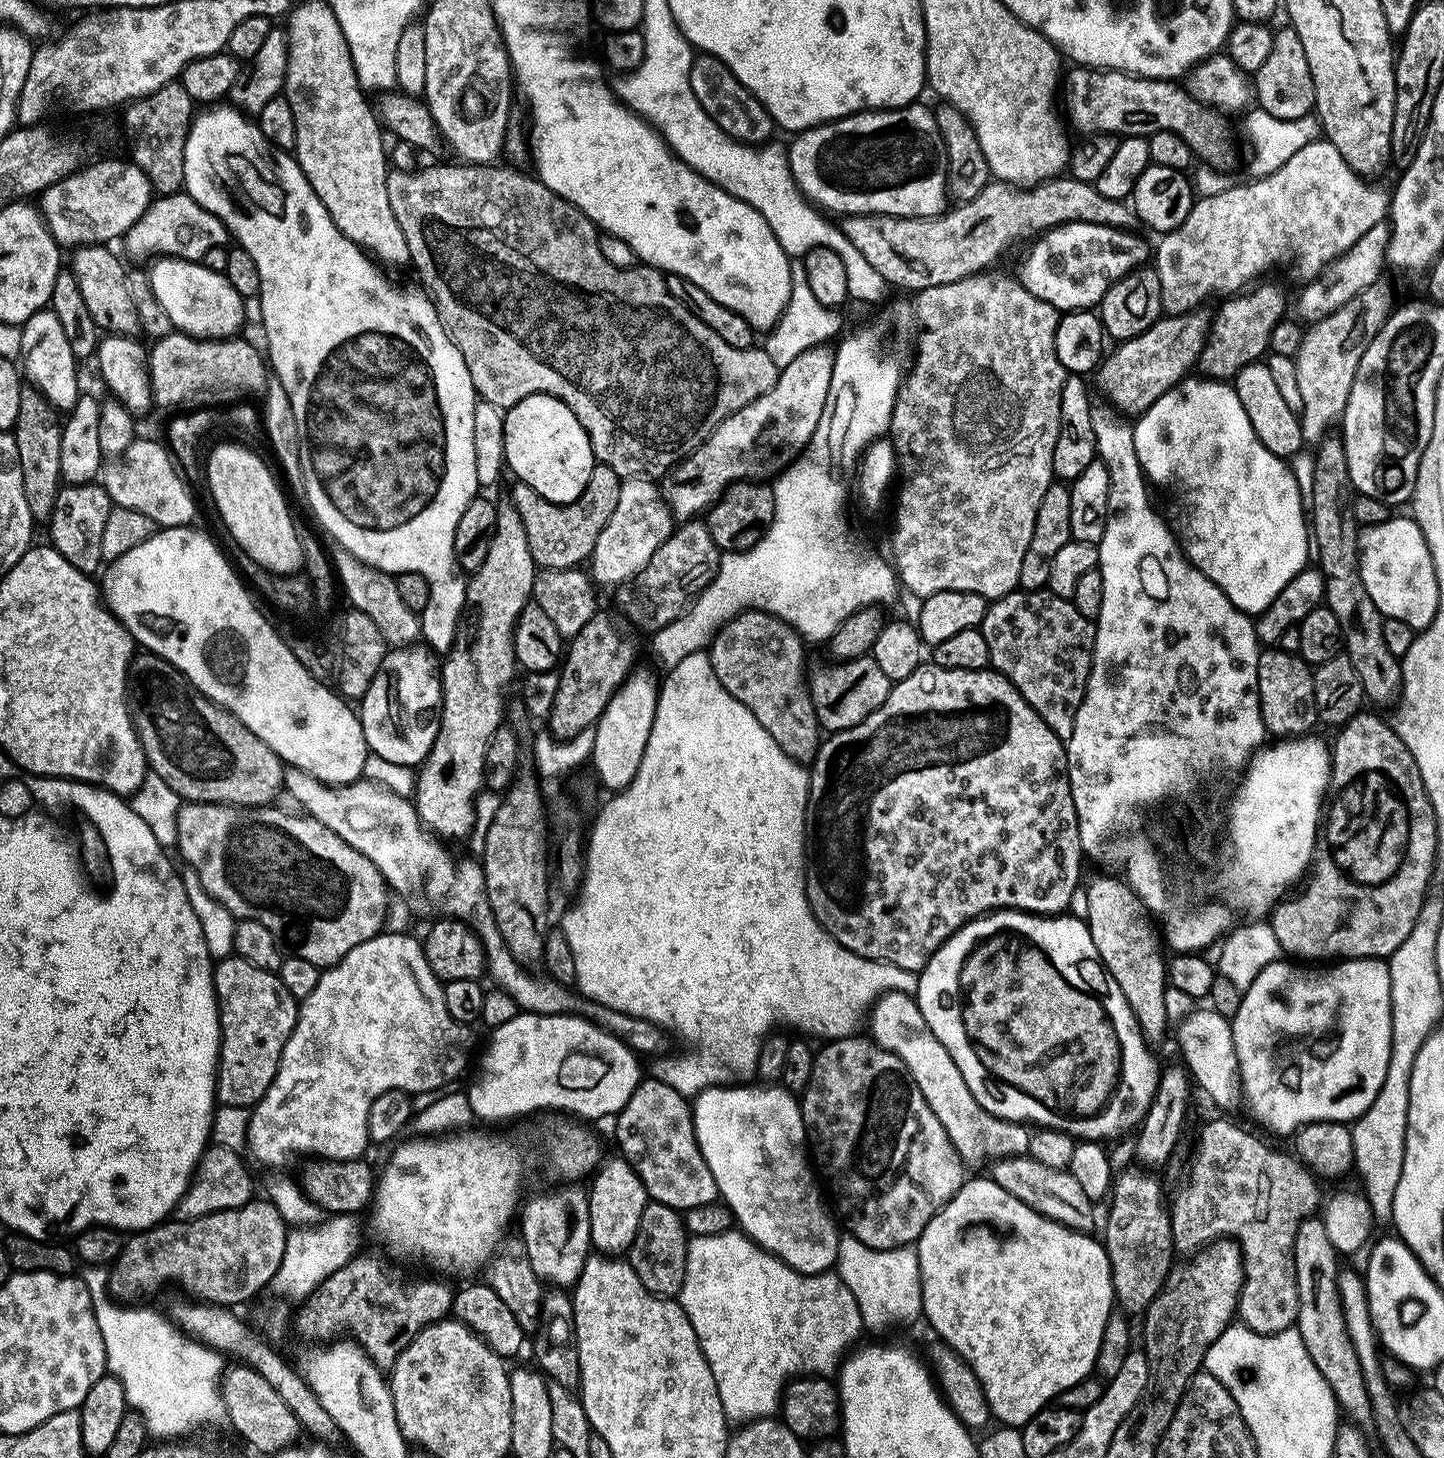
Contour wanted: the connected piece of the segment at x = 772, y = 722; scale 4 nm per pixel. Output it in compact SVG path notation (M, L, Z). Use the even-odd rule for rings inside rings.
M745 610L722 625L720 631L712 637L710 655L724 689L738 698L738 702L742 702L742 706L746 706L746 710L758 718L758 722L762 722L766 734L778 742L778 746L791 760L801 766L808 766L815 760L822 743L822 729L816 719L816 707L812 704L806 676L804 680L804 647L806 644L800 633L777 616L759 610Z

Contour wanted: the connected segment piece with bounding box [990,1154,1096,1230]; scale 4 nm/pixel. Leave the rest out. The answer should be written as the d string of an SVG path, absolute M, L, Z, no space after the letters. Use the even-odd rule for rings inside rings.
M1027 1154L996 1158L991 1164L990 1179L1002 1186L1002 1190L1014 1194L1014 1198L1039 1212L1041 1216L1048 1216L1067 1228L1077 1230L1092 1230L1095 1226L1096 1216L1092 1213L1094 1201L1086 1198L1082 1186L1078 1186L1077 1180L1067 1170L1054 1170L1050 1166L1042 1166L1042 1162Z

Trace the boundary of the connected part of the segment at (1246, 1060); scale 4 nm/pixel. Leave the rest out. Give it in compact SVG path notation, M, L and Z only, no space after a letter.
M1369 958L1366 960L1350 960L1341 959L1333 968L1324 968L1328 966L1304 966L1308 968L1299 968L1299 963L1288 962L1292 964L1284 964L1285 962L1277 962L1266 966L1266 970L1262 970L1258 974L1258 978L1254 978L1252 985L1244 991L1242 998L1242 1006L1238 1006L1238 1014L1230 1021L1232 1026L1232 1034L1236 1038L1236 1060L1240 1063L1240 1083L1242 1085L1243 1095L1246 1097L1246 1104L1252 1107L1252 1112L1258 1119L1262 1120L1268 1127L1273 1128L1276 1132L1295 1133L1304 1127L1305 1124L1313 1124L1316 1120L1338 1120L1341 1122L1354 1122L1364 1111L1370 1106L1370 1102L1374 1102L1374 1098L1378 1098L1378 1090L1382 1090L1382 1082L1386 1078L1386 1066L1390 1062L1390 1046L1392 1045L1392 999L1390 998L1390 974L1388 973L1387 963L1380 958Z

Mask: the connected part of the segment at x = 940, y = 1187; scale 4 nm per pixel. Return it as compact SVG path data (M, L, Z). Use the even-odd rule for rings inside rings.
M860 1034L844 1036L841 1040L830 1040L823 1046L825 1047L824 1049L819 1049L816 1052L814 1070L810 1074L810 1082L804 1088L799 1105L800 1113L804 1119L806 1140L810 1145L811 1155L814 1157L815 1167L818 1169L822 1180L822 1175L824 1175L825 1181L823 1180L823 1183L826 1188L826 1183L828 1183L828 1188L832 1191L833 1201L831 1200L831 1203L834 1208L834 1203L836 1203L837 1209L835 1208L835 1211L837 1213L840 1211L844 1215L844 1224L848 1227L845 1229L851 1236L858 1238L866 1246L871 1248L902 1248L915 1245L919 1241L921 1234L926 1230L930 1218L937 1216L951 1202L954 1194L958 1194L958 1190L966 1182L966 1175L964 1176L965 1161L961 1160L954 1142L946 1134L942 1122L938 1122L934 1110L930 1110L922 1090L918 1090L918 1086L912 1081L911 1076L908 1074L907 1066L902 1062L902 1058L898 1058L892 1052L881 1048L871 1038L863 1040Z

